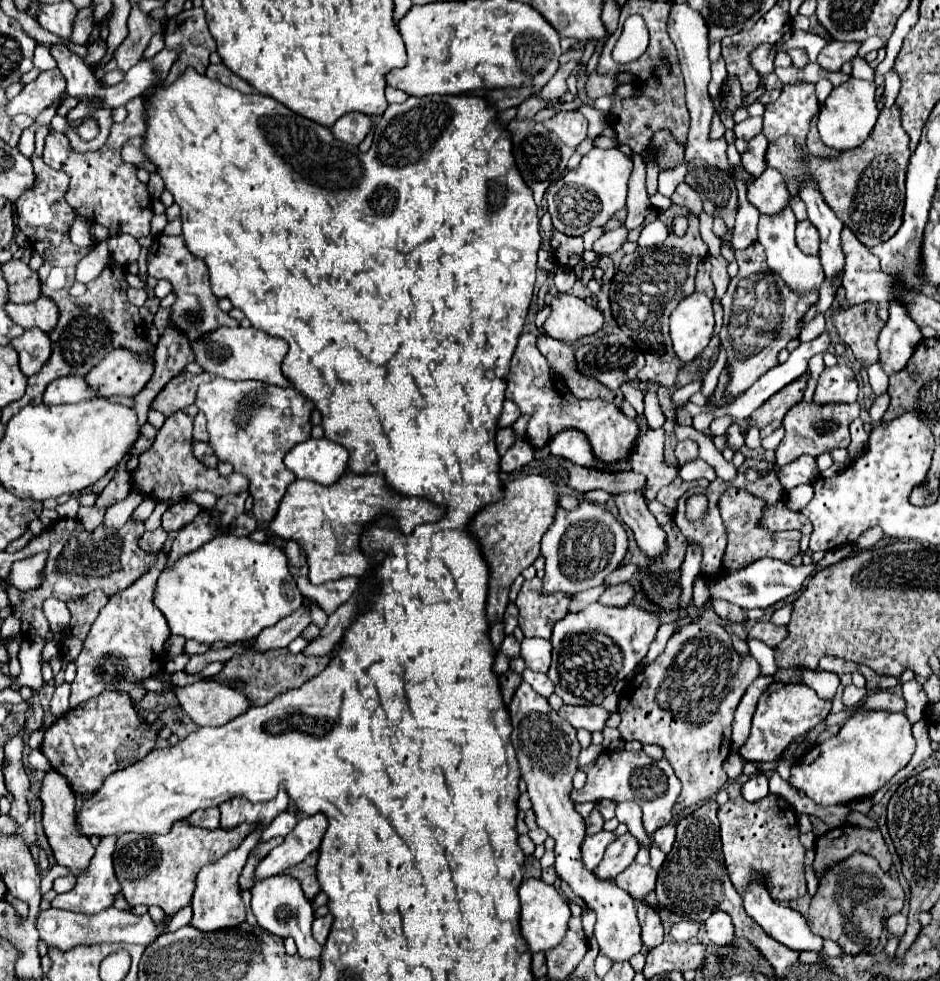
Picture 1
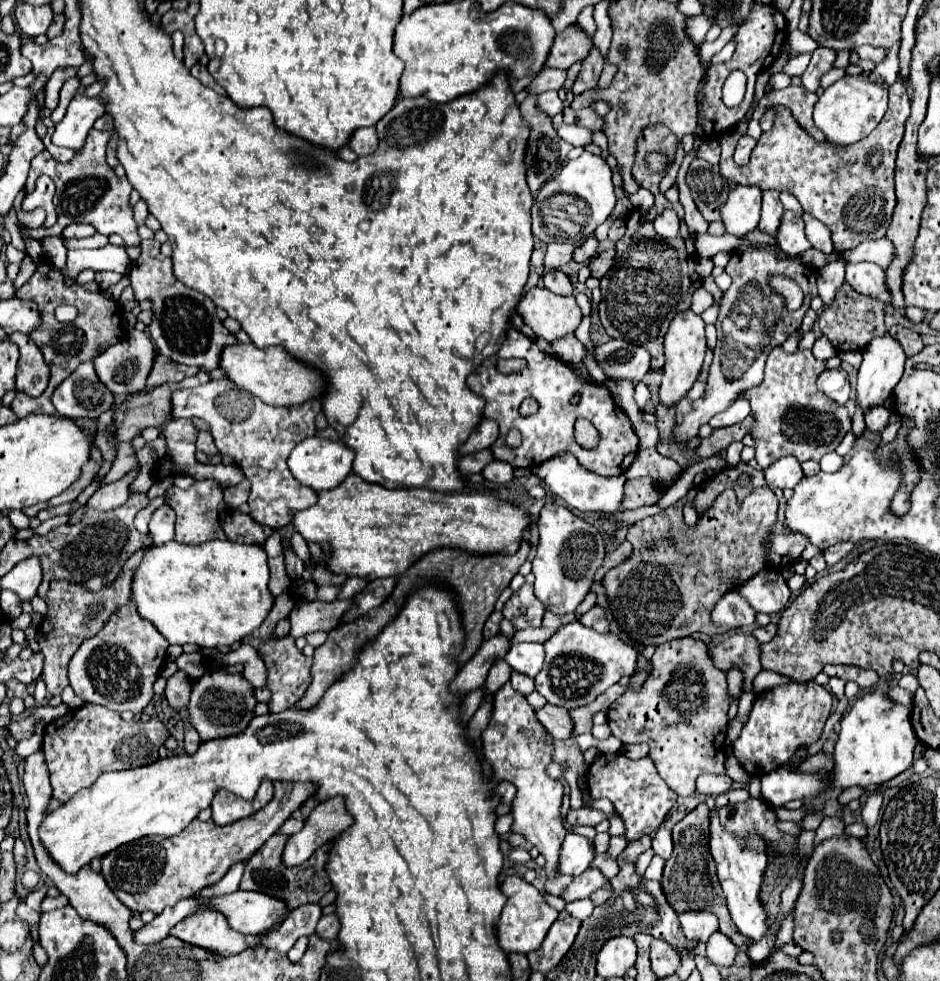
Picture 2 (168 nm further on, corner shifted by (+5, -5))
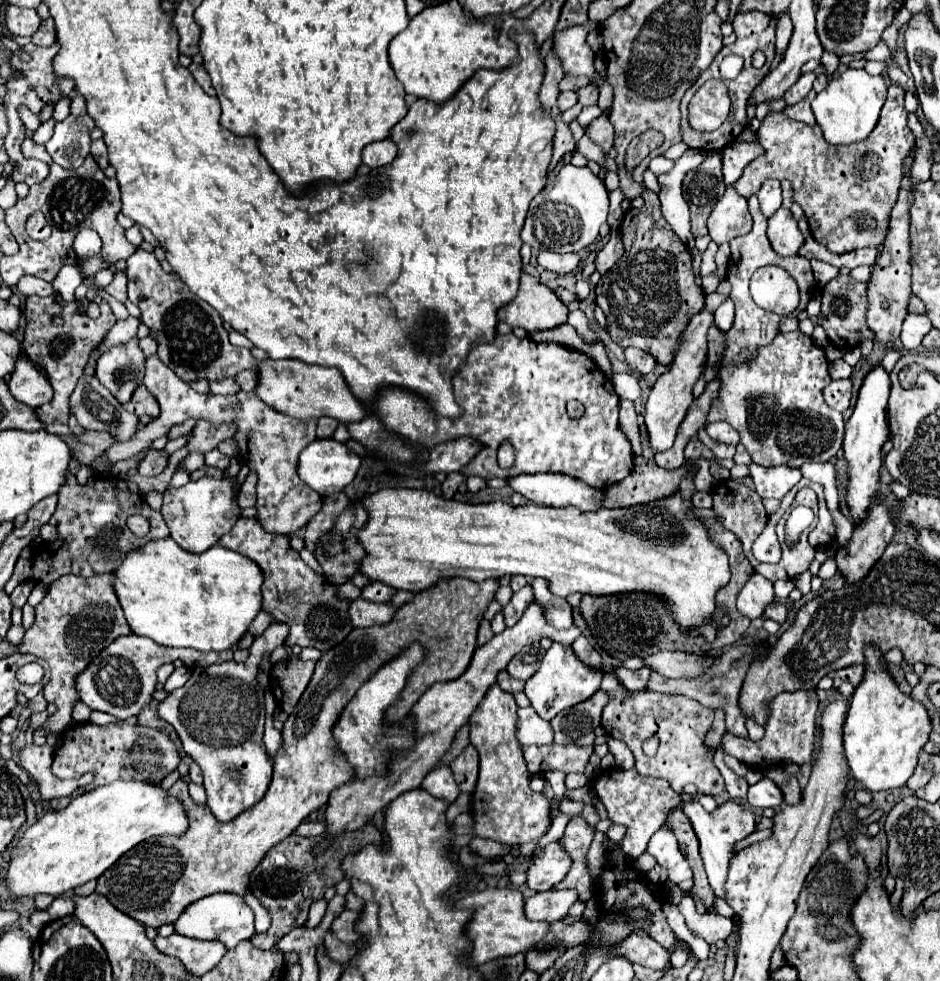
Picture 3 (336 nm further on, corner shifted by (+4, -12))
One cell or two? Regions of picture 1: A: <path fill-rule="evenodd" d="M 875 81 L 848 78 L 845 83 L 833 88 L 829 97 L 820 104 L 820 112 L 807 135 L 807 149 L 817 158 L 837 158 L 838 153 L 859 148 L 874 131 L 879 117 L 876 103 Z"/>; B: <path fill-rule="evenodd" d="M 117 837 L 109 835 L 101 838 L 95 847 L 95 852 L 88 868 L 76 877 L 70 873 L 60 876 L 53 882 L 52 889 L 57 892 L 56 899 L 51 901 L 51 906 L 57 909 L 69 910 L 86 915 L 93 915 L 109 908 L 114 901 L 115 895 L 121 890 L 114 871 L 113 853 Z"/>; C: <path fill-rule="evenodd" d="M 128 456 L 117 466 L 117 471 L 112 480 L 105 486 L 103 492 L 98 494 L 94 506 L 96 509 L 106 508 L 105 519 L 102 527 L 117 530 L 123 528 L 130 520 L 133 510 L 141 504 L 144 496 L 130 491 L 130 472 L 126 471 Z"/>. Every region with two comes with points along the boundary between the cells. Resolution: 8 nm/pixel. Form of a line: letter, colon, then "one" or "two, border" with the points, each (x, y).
A: two, border (816, 119), (815, 124), (820, 140), (837, 153)
B: two, border (76, 876), (76, 884), (69, 891), (57, 895)
C: two, border (131, 492), (119, 501), (107, 509)

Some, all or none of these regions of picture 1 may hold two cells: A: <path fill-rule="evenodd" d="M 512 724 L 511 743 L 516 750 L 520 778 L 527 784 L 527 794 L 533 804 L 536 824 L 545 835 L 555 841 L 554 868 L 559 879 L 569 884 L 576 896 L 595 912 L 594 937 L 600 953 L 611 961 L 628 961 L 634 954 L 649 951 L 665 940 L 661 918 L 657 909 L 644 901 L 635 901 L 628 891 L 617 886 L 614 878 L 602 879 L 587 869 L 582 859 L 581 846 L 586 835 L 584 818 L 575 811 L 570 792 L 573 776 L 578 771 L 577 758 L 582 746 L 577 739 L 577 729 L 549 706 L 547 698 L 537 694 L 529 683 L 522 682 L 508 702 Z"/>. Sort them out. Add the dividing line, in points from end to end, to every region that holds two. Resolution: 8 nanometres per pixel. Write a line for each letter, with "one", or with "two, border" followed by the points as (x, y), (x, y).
A: two, border (636, 901), (635, 909), (640, 926), (643, 949)

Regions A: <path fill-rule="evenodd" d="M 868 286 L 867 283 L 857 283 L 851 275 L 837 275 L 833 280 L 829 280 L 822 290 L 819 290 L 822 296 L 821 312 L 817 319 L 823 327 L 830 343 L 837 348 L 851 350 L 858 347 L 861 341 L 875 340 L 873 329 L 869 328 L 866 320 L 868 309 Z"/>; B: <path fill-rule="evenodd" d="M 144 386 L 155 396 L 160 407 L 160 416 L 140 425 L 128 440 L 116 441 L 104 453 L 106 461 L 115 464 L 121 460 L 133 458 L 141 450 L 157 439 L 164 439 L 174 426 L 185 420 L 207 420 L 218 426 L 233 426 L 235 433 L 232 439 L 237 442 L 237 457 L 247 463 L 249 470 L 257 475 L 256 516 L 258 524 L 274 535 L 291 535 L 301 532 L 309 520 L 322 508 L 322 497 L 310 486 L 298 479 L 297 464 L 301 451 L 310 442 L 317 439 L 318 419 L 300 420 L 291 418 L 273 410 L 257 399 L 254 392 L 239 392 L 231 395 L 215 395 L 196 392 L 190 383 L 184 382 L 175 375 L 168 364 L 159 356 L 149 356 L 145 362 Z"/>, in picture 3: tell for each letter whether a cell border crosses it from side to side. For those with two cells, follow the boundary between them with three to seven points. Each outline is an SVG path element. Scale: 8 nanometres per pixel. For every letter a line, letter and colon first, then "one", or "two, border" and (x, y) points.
A: one
B: one

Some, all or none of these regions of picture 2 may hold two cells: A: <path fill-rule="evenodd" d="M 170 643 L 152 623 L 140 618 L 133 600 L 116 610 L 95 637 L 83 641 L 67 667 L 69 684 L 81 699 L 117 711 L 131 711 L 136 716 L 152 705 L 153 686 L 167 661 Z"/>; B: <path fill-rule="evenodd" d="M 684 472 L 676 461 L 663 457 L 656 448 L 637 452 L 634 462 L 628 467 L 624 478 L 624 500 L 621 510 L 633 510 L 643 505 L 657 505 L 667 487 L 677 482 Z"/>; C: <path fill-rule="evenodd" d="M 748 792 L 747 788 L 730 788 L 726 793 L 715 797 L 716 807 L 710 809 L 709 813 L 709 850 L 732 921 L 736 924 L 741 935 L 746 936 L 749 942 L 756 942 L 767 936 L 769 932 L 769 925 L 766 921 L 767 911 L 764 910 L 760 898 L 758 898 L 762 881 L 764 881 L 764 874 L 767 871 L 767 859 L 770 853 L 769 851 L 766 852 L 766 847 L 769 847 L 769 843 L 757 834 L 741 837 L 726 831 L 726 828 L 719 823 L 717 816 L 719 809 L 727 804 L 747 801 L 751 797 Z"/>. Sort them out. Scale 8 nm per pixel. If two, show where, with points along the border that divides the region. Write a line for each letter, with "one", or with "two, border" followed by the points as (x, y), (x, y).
A: one
B: two, border (627, 480), (646, 474), (658, 485), (666, 487)
C: one

